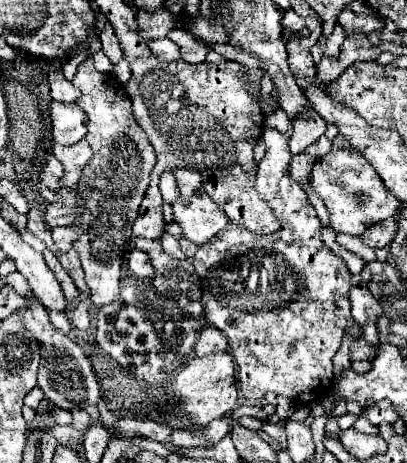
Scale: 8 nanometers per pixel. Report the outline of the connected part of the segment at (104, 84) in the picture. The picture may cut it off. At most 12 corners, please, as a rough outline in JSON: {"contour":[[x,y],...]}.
{"contour":[[93,61],[73,85],[91,187],[77,223],[91,301],[119,295],[157,159],[129,95]]}

